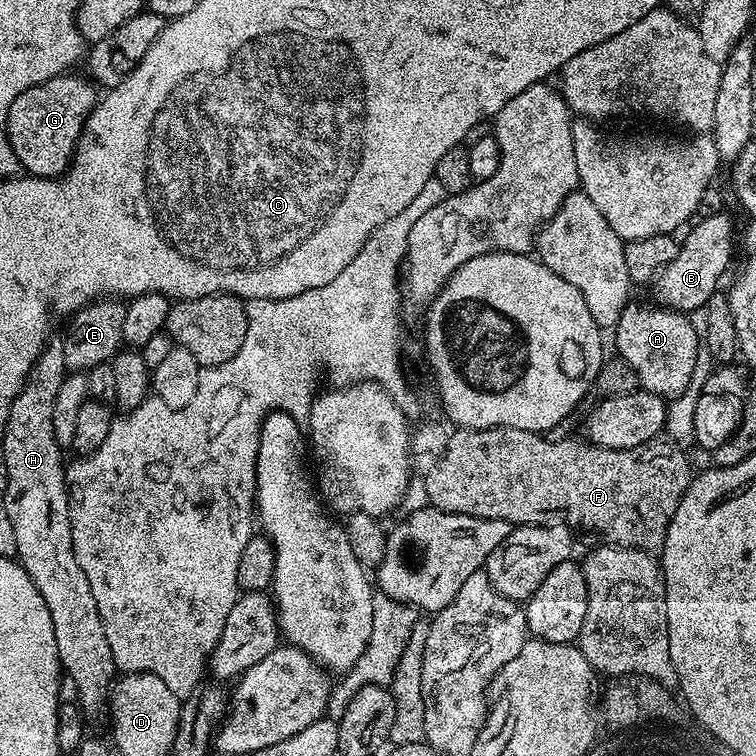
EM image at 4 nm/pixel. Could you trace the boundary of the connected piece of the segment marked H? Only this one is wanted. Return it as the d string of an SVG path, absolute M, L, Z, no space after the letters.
M49 343L34 362L18 398L14 398L10 418L2 430L2 462L8 475L2 502L14 529L15 559L30 574L38 594L42 594L42 602L46 602L46 610L50 610L60 667L76 687L80 711L92 717L105 711L118 669L110 650L110 638L106 638L106 626L102 626L98 614L98 602L94 602L94 590L90 590L90 582L86 582L86 574L82 574L74 554L65 453L54 438L54 402L65 375L64 345Z

